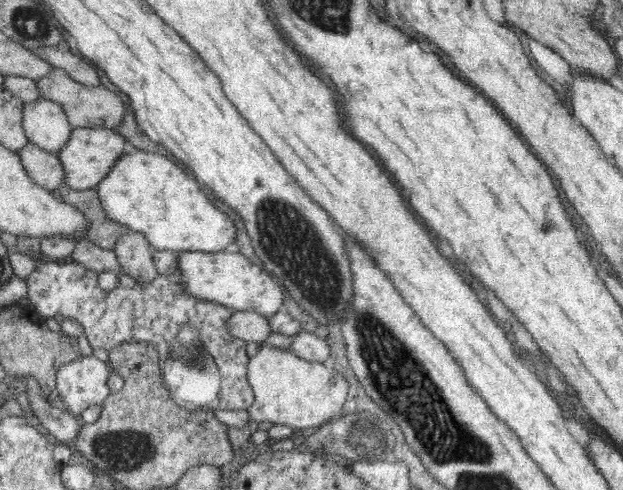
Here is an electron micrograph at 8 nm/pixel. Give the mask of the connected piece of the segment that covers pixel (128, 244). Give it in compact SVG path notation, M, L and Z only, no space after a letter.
M132 231L121 235L119 241L115 243L114 253L123 274L141 287L147 287L159 277L153 262L152 250L144 236Z

